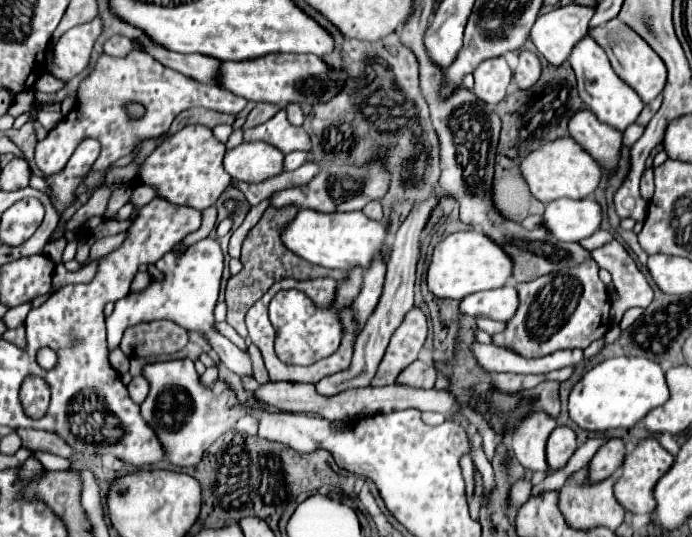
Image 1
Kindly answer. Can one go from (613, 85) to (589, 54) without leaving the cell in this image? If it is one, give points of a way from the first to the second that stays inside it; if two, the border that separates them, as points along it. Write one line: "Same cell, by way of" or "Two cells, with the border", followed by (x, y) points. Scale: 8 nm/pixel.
Same cell, by way of (600, 70)

